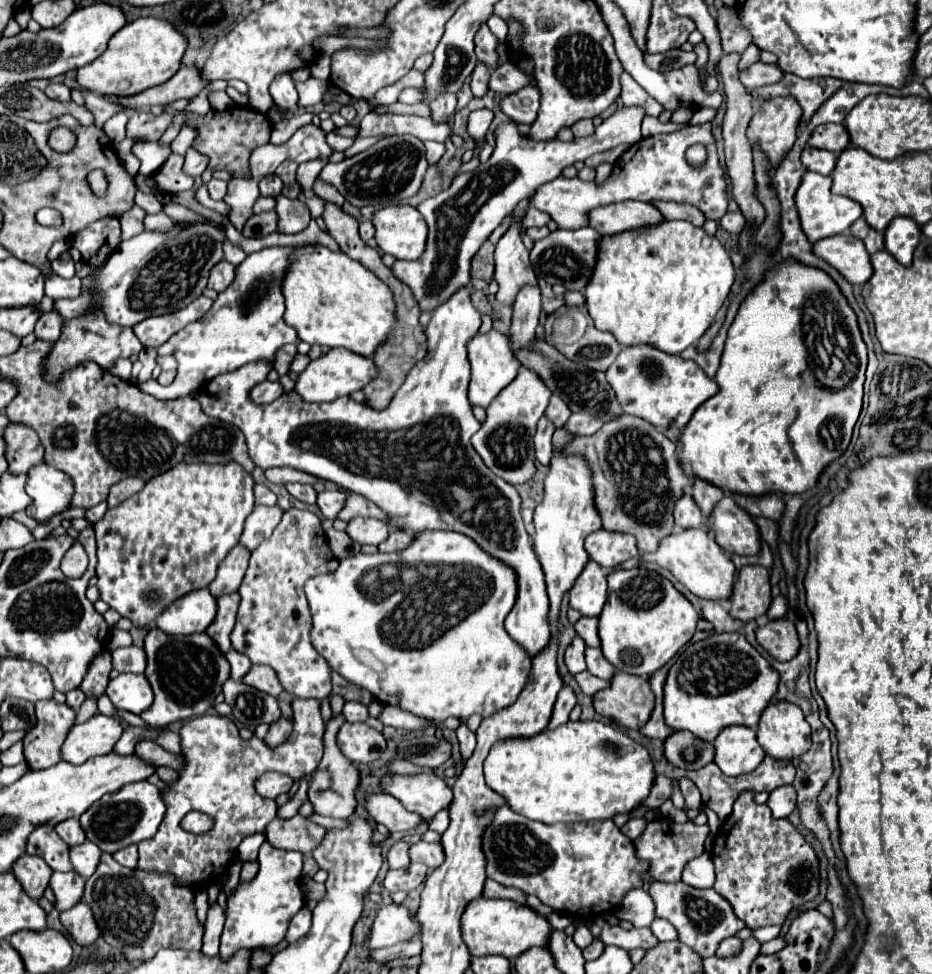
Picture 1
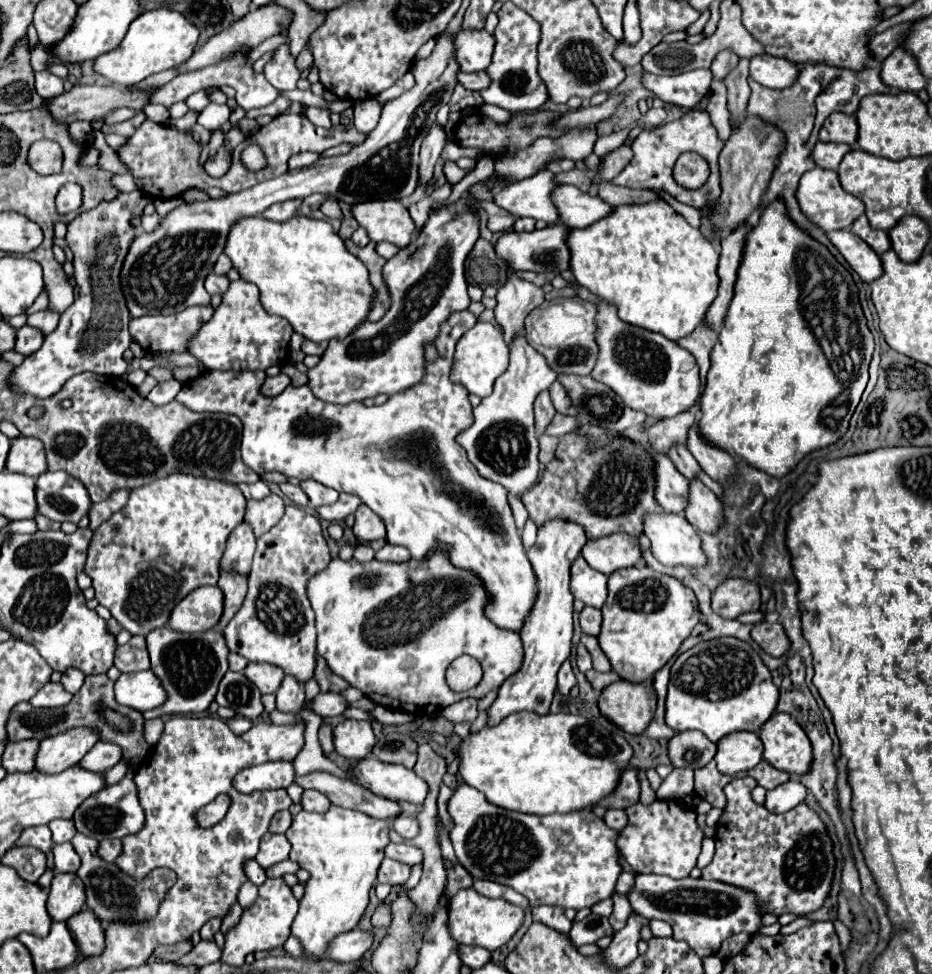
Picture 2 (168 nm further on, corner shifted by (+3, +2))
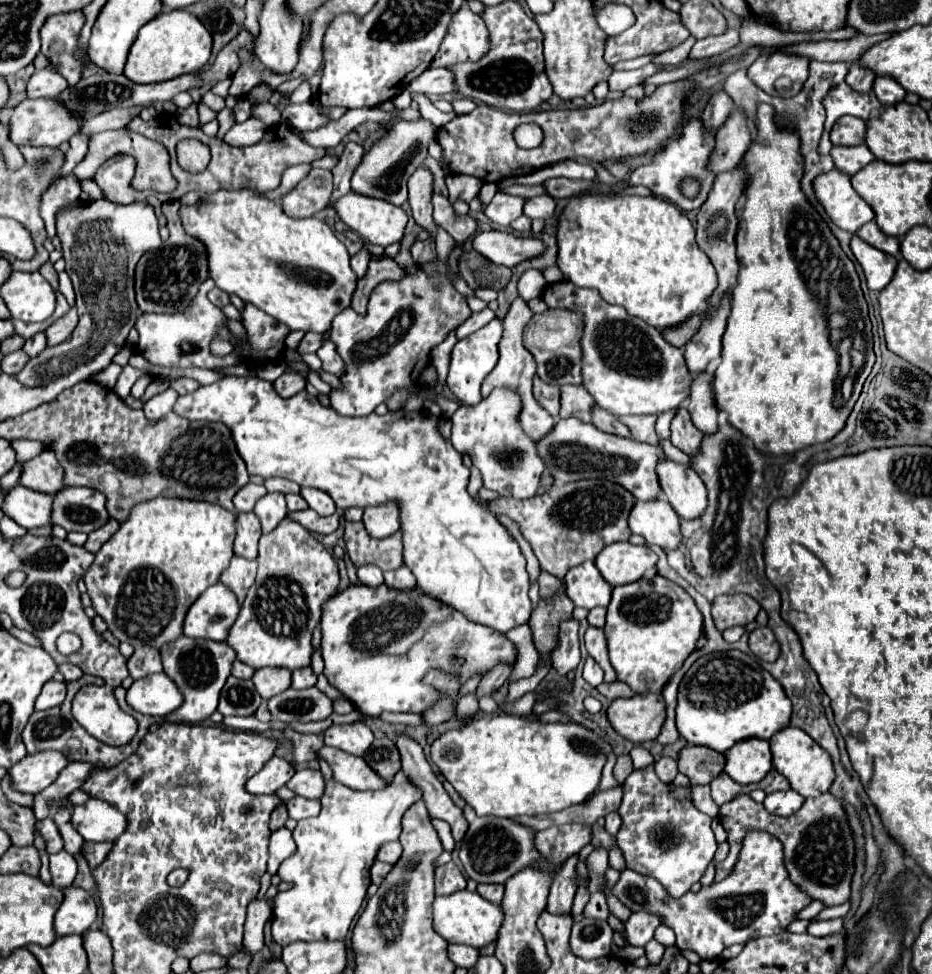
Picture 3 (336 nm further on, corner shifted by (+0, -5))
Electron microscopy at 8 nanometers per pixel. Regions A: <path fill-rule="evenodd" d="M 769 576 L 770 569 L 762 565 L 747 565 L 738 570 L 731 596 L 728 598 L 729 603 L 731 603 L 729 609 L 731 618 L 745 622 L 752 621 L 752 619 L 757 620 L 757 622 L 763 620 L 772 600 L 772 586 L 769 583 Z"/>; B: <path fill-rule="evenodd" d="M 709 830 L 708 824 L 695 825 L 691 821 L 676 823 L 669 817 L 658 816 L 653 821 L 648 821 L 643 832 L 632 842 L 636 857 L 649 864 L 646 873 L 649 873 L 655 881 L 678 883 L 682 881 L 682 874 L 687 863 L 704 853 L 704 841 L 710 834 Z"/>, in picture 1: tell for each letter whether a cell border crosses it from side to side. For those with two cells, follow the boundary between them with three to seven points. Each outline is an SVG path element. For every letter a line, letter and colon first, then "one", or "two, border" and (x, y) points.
A: one
B: one

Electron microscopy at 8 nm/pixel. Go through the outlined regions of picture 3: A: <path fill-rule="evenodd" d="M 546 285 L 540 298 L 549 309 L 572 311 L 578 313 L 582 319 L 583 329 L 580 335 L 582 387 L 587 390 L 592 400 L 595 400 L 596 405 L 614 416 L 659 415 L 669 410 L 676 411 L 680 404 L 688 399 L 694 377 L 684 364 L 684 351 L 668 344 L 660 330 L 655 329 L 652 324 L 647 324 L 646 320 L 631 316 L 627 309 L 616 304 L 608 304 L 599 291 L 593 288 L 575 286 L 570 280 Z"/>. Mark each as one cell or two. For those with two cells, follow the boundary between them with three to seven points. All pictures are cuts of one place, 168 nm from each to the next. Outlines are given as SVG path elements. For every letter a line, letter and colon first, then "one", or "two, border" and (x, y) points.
A: one

